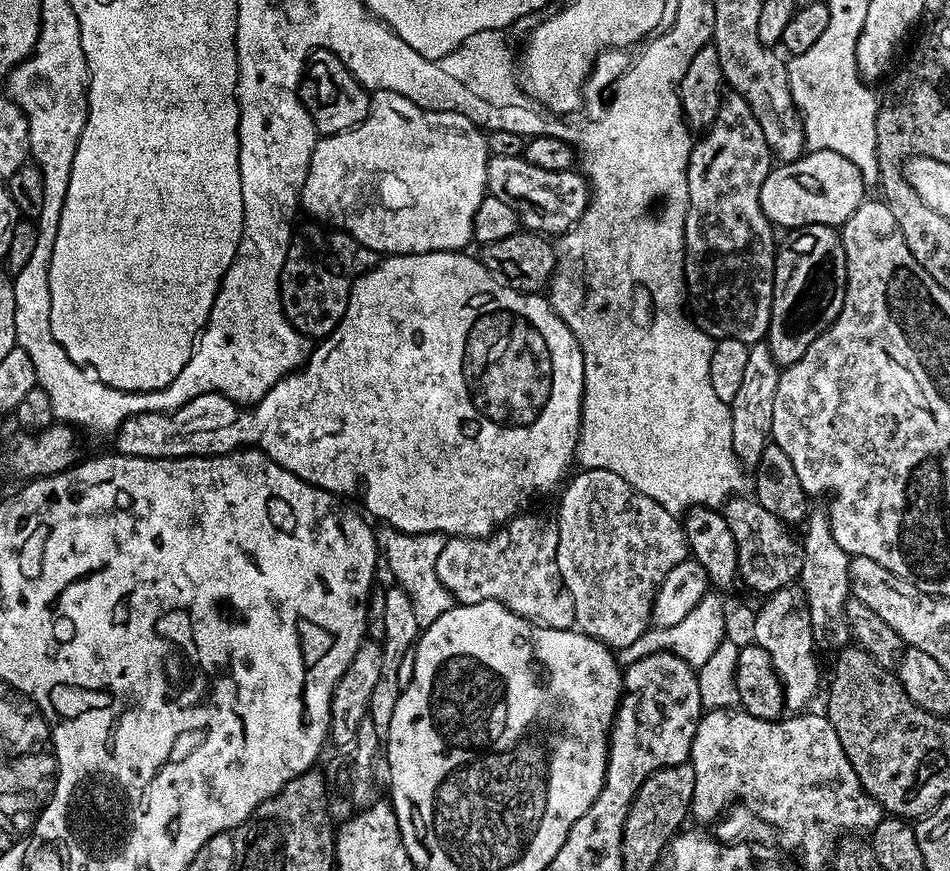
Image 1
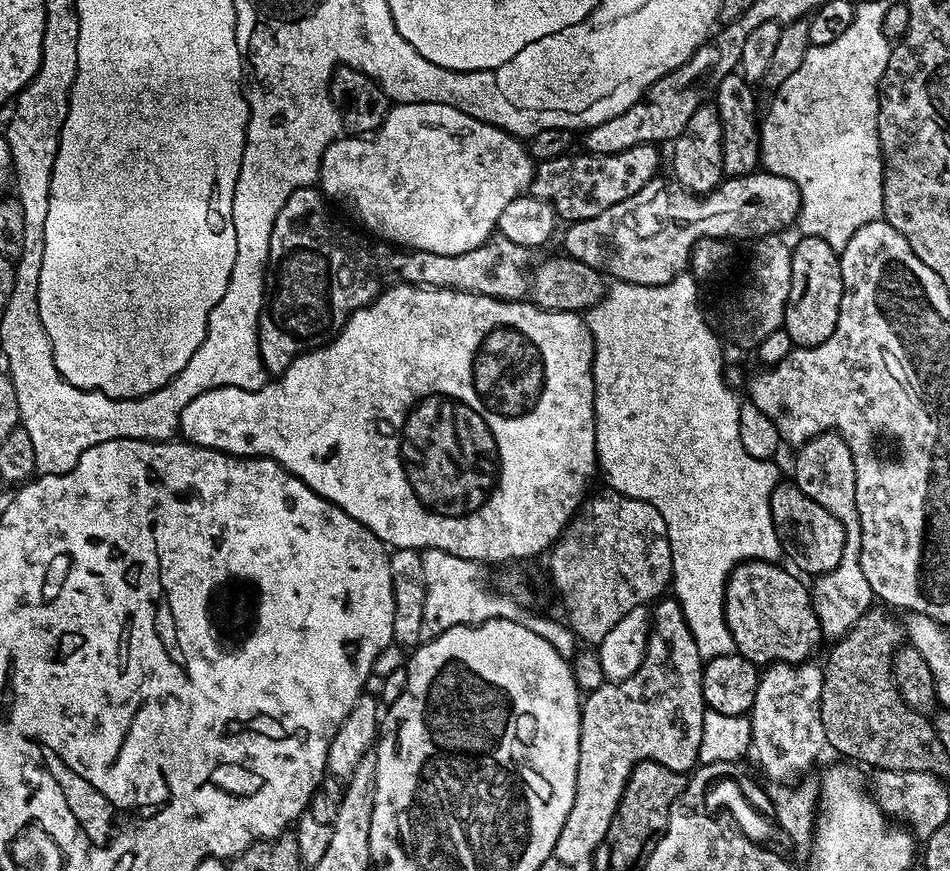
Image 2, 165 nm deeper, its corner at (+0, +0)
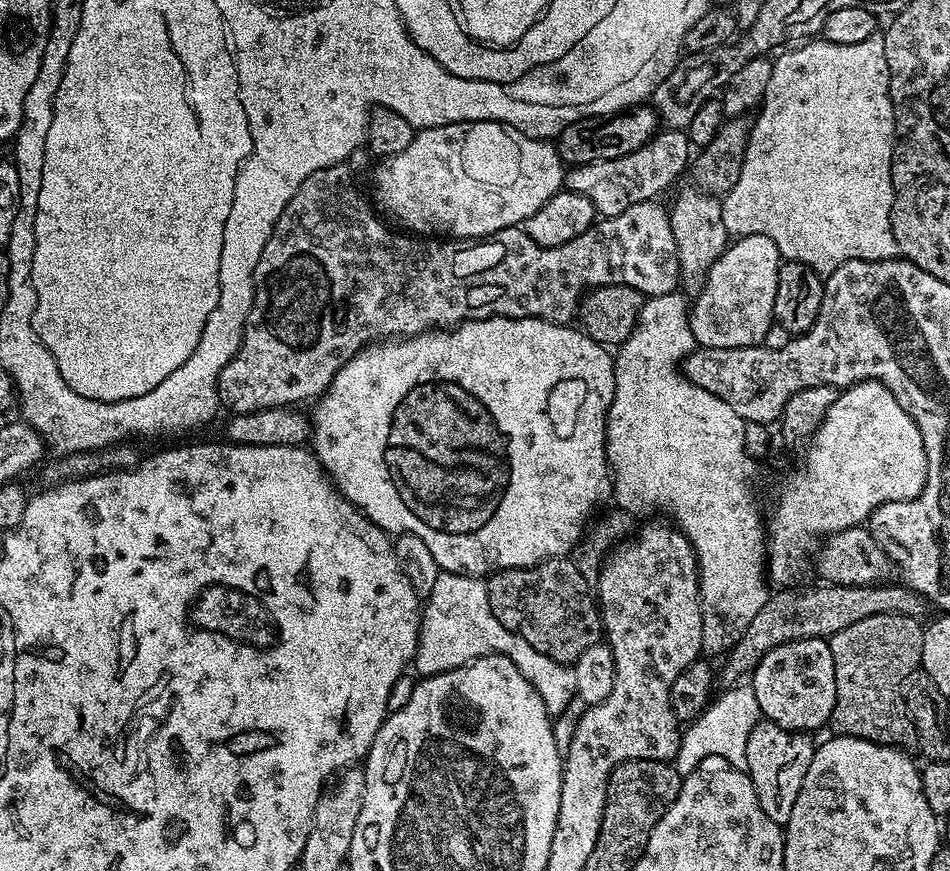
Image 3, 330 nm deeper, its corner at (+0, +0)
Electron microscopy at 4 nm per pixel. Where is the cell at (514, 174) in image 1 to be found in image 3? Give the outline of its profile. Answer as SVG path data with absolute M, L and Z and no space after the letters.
M660 130L648 143L630 154L622 154L622 158L610 158L602 162L590 162L589 164L577 164L569 167L564 177L563 187L569 192L577 192L590 198L590 202L594 202L597 213L601 217L617 216L622 214L622 210L630 210L630 206L634 206L638 202L656 200L659 197L659 192L666 191L683 172L685 175L690 164L688 148L690 149L690 141L687 131Z

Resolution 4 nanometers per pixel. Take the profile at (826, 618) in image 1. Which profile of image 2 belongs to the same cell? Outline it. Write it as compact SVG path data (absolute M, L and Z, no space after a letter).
M823 432L807 440L795 449L796 461L792 464L791 479L806 494L806 498L814 498L822 510L830 510L838 522L842 522L842 530L846 534L846 546L842 546L842 558L829 572L815 577L811 585L812 608L820 623L820 634L825 641L835 642L845 636L873 607L874 597L870 590L870 582L866 582L866 574L862 574L860 561L860 543L862 542L862 526L856 509L856 467L852 451L848 443L836 432Z

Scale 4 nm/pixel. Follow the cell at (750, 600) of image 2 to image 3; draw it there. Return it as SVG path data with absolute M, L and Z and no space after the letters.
M810 638L786 642L774 650L770 650L758 662L758 666L750 673L750 687L754 690L754 698L758 698L760 715L763 719L774 722L791 732L812 734L815 728L827 725L832 718L836 687L834 686L834 654L830 654L827 639Z

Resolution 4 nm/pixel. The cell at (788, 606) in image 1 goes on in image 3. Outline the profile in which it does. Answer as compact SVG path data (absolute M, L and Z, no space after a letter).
M763 718L750 730L750 738L746 738L748 777L754 782L762 810L778 825L787 826L790 822L794 802L798 802L798 790L802 790L802 778L810 770L814 744L808 740L811 739L805 733L791 732Z

